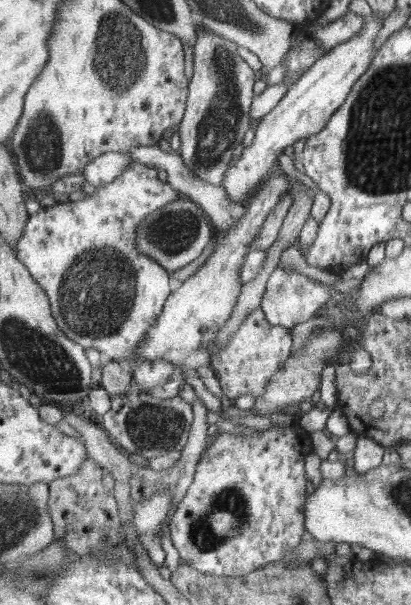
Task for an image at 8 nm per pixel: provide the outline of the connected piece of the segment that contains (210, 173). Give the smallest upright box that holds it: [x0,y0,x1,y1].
[179,25,259,186]

